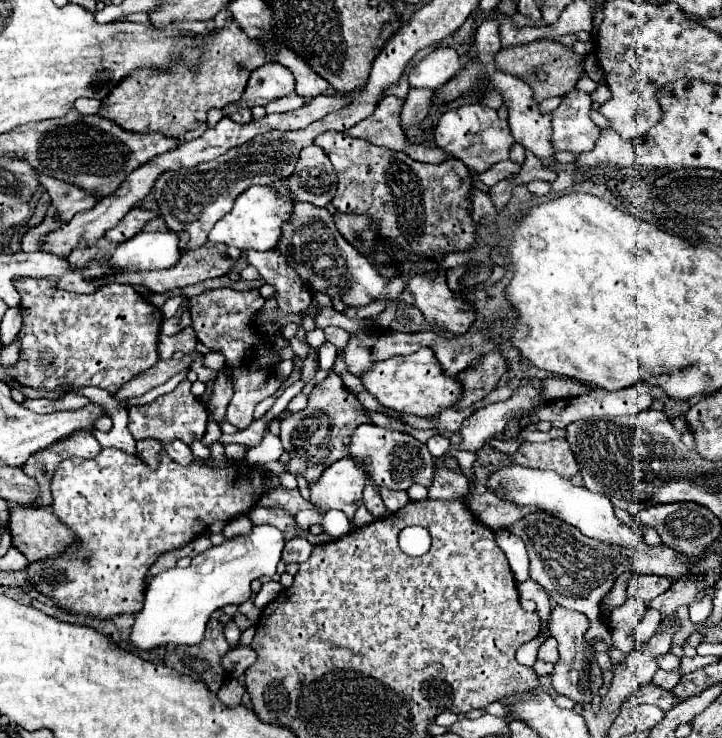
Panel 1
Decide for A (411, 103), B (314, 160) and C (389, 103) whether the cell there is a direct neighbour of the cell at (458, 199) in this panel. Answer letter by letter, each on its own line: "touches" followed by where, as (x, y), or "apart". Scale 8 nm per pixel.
A: apart
B: touches (332, 166)
C: touches (373, 143)

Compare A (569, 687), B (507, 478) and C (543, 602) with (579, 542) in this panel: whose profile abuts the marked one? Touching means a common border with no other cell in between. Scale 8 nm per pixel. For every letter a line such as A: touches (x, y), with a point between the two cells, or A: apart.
A: touches (577, 611)
B: touches (576, 527)
C: touches (542, 587)

